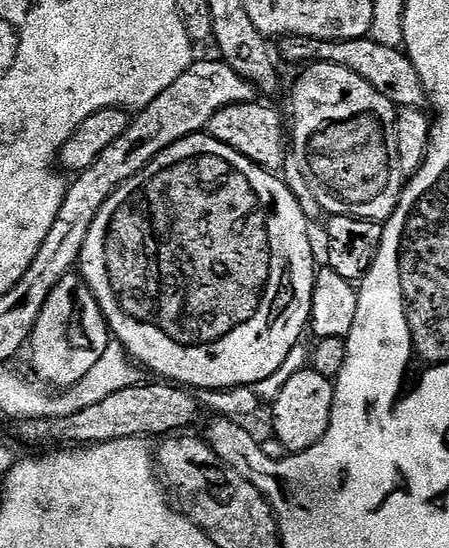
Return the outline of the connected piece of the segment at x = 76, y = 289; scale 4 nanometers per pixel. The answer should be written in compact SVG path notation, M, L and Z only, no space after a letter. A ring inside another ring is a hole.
M77 274L63 277L52 289L34 331L30 335L28 351L34 354L34 367L38 375L52 389L69 389L76 386L82 377L88 375L96 361L104 354L112 340L112 327L102 316L95 292L87 287Z

